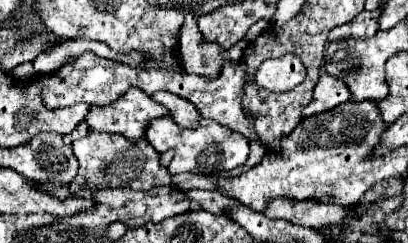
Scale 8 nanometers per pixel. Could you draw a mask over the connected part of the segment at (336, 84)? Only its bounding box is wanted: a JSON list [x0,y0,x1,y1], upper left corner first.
[302,72,352,118]

